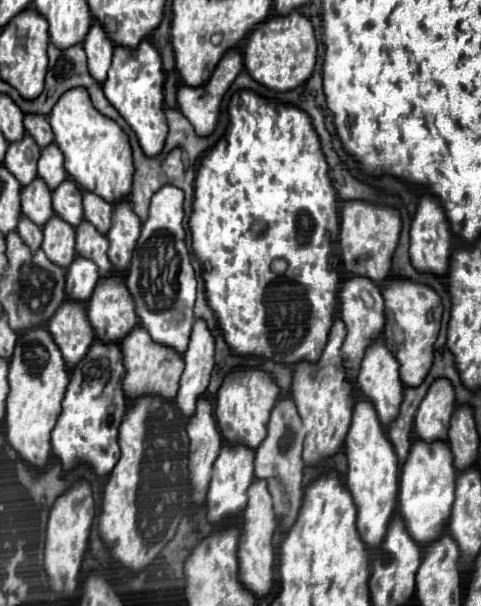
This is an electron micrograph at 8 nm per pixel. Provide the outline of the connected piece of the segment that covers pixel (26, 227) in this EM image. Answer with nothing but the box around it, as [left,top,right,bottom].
[18,215,42,249]

